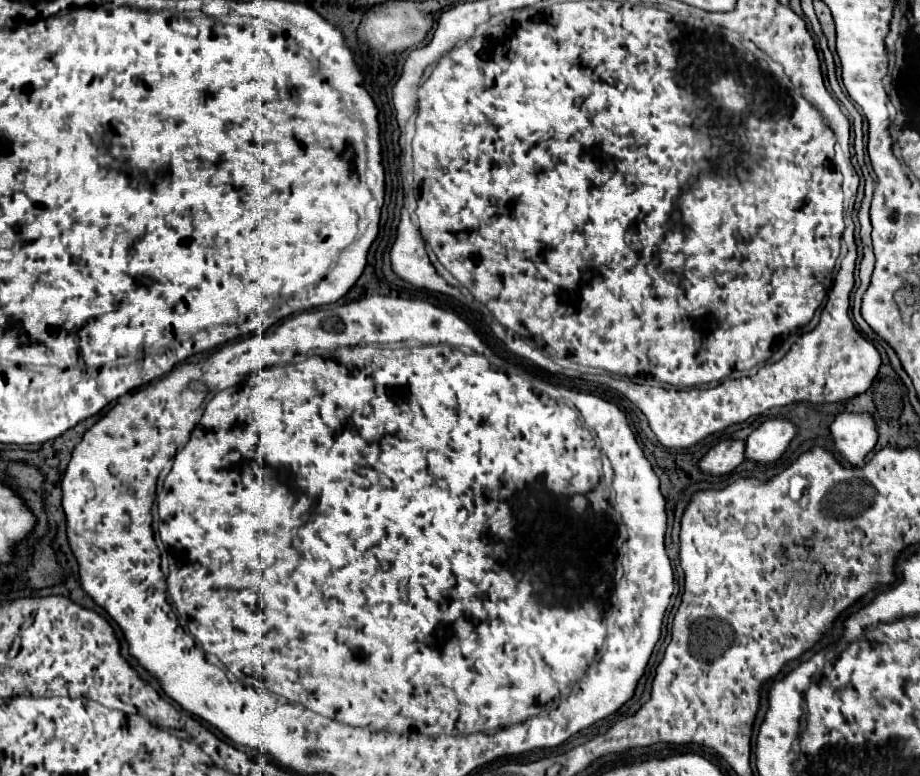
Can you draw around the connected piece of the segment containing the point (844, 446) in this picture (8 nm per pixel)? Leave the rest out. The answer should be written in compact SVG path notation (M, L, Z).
M843 412L831 424L831 440L851 466L861 466L877 442L875 422L869 414Z

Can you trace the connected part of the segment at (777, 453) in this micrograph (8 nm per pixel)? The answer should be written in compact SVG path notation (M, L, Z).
M787 420L763 422L745 442L745 458L759 464L771 464L783 456L795 436L795 426Z

